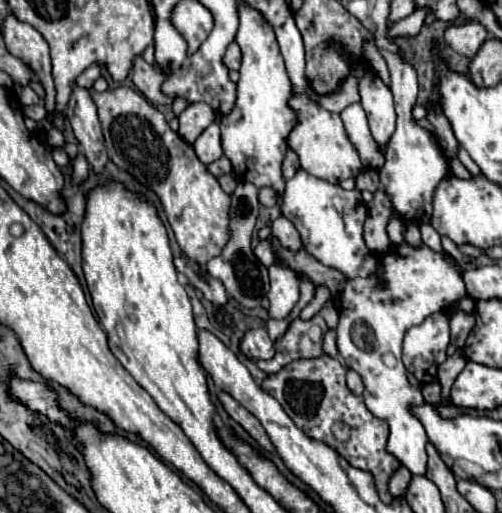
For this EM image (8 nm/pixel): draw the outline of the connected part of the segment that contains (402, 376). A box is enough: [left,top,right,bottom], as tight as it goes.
[337,242,467,474]

